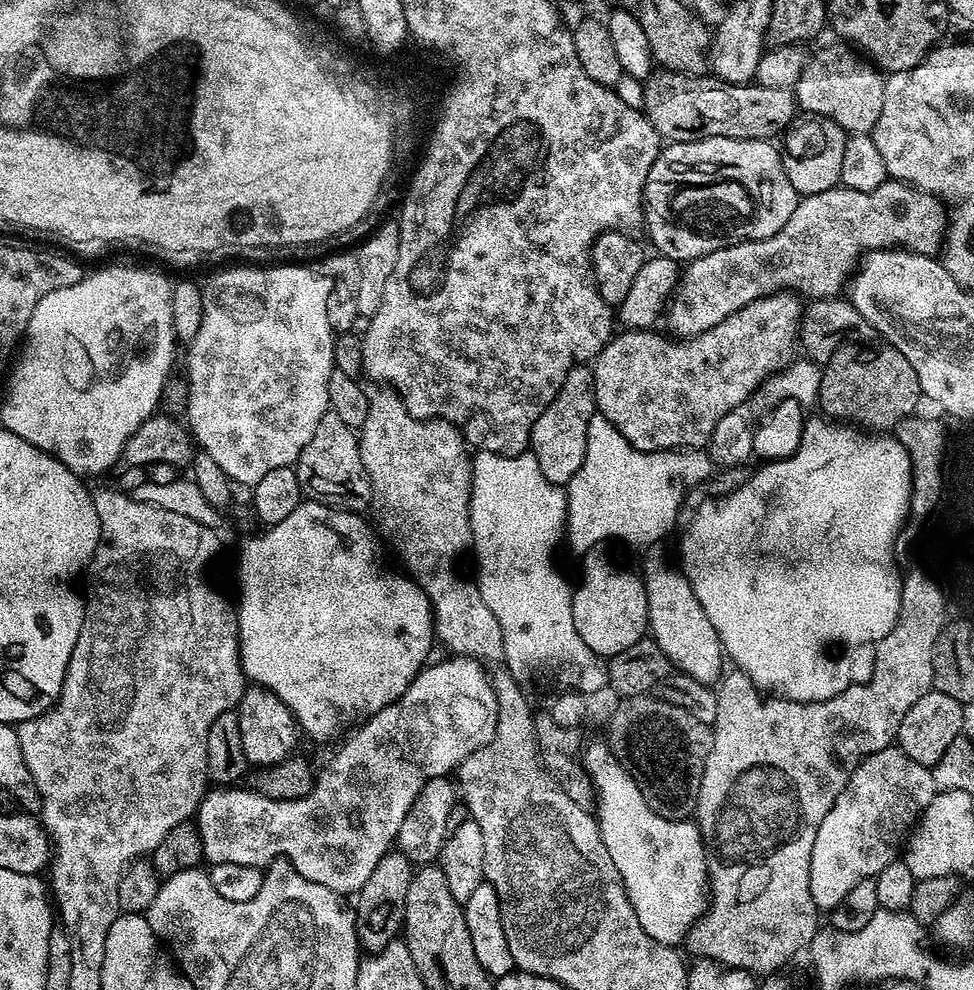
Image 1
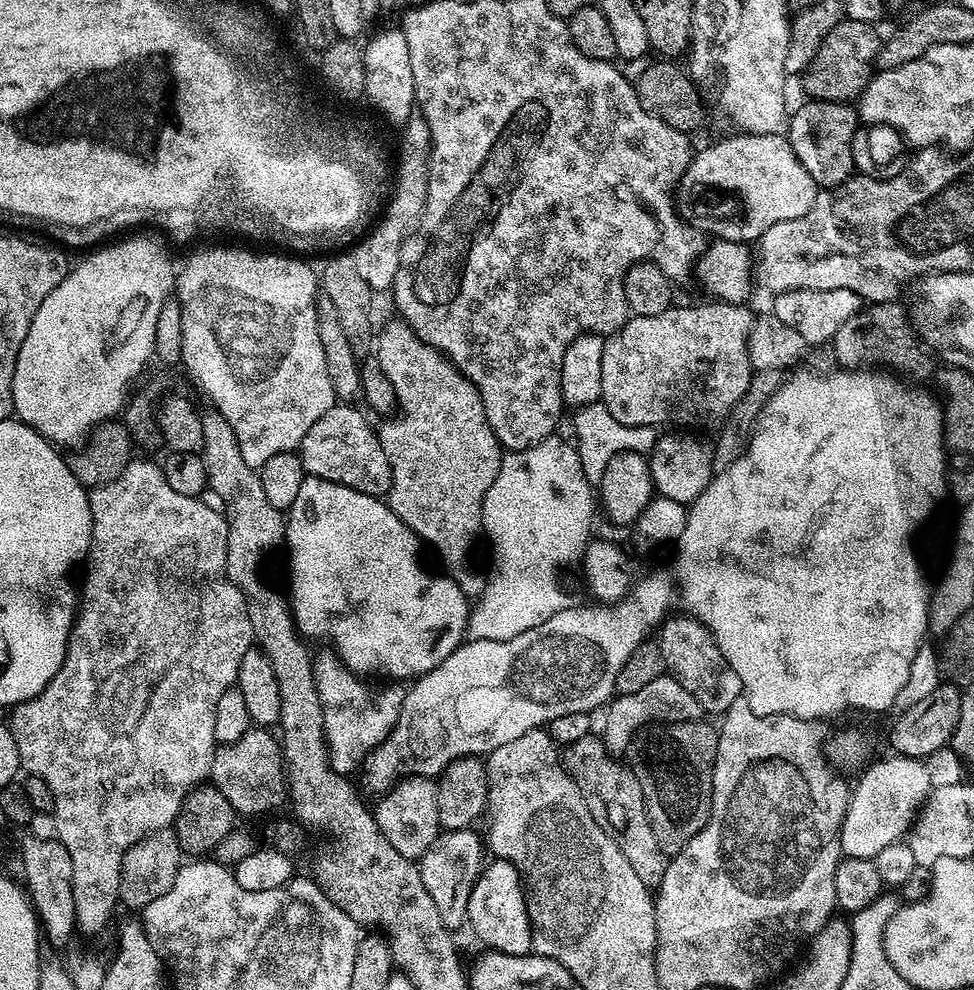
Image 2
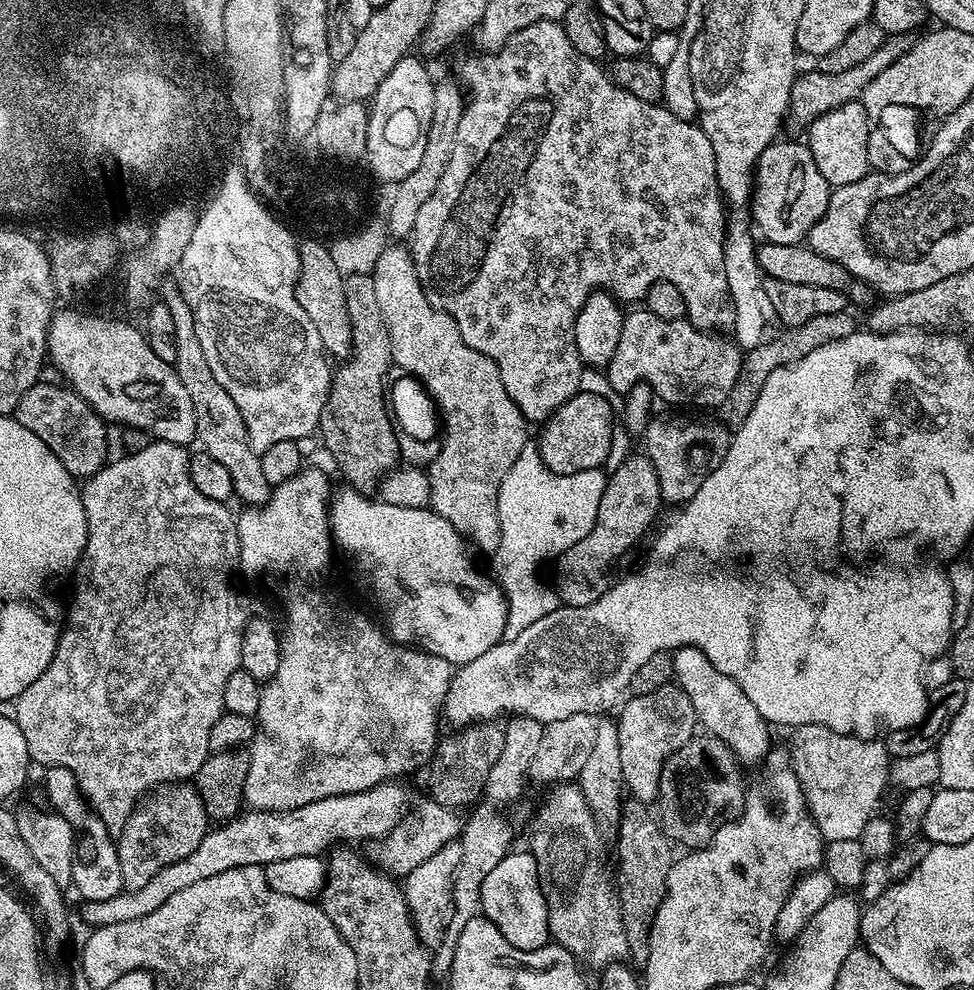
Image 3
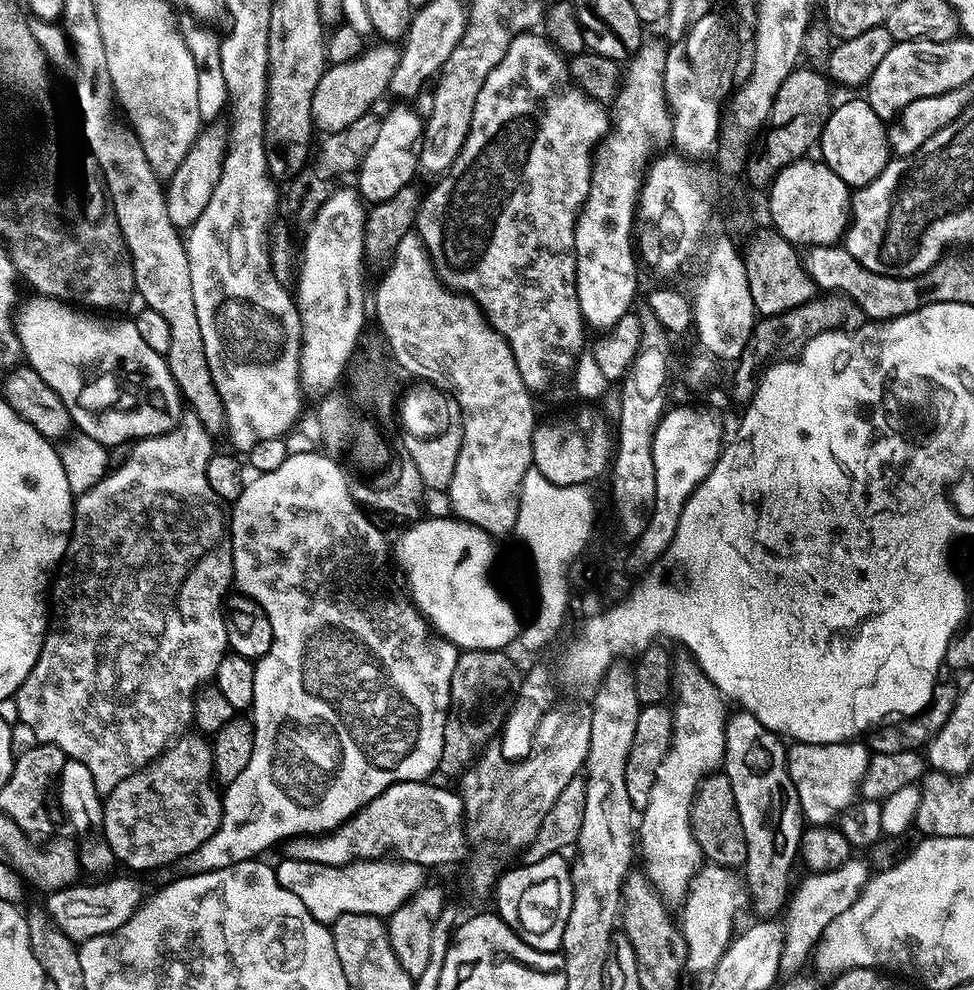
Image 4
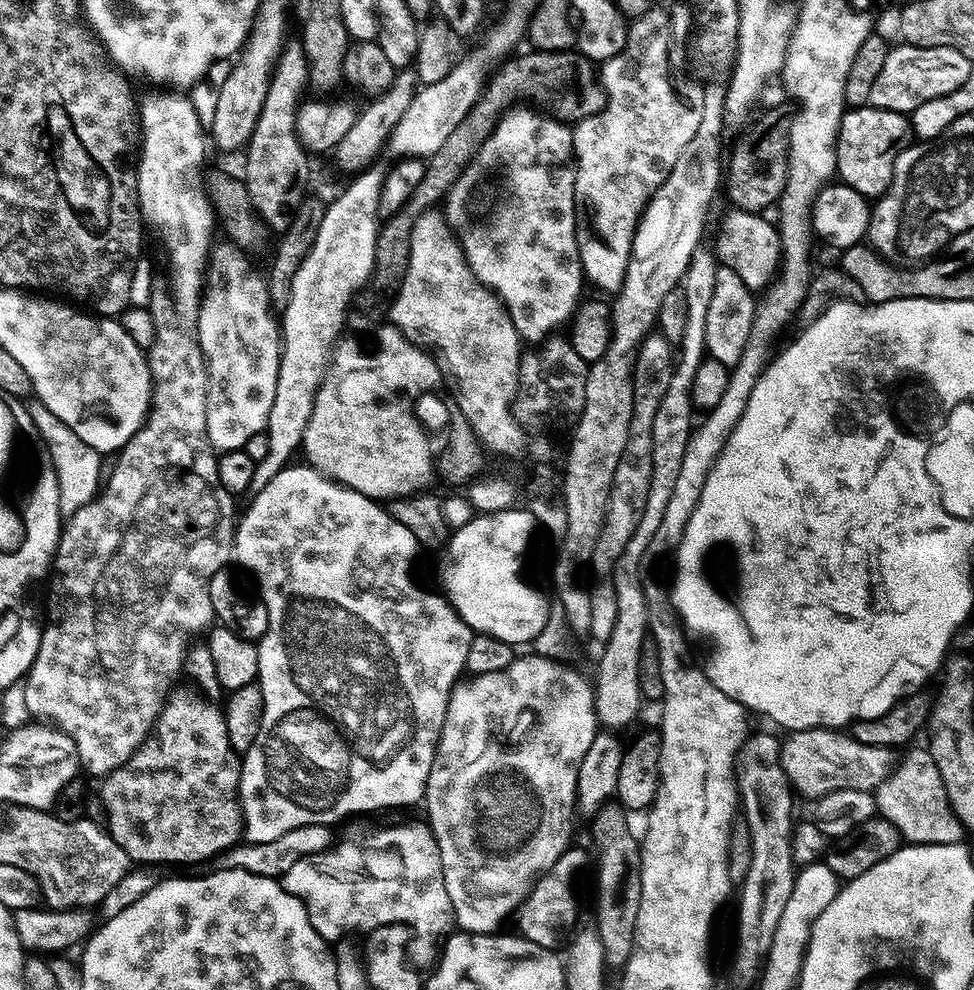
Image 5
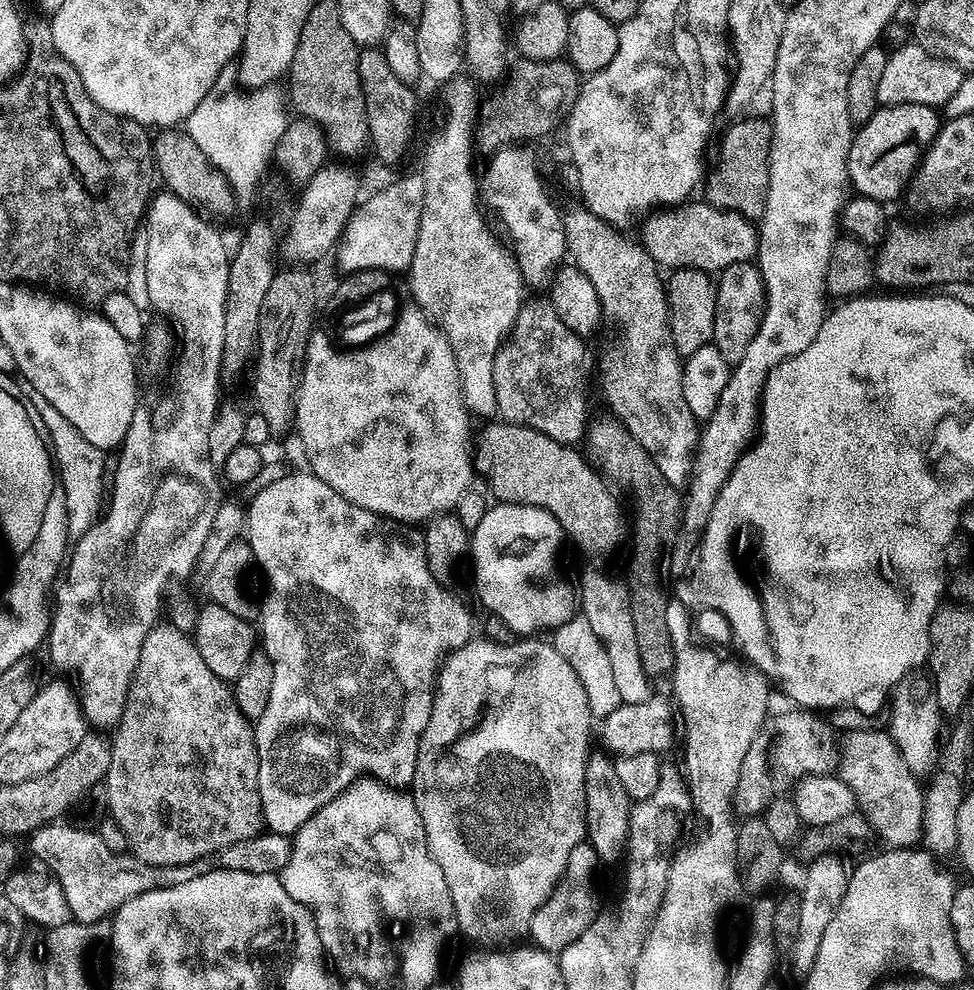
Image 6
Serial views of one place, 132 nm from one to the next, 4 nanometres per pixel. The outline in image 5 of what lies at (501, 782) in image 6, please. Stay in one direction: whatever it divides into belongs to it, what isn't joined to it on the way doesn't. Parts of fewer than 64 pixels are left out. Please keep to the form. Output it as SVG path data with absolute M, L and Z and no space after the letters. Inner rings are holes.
M520 654L510 666L506 666L502 670L481 676L472 674L467 677L469 680L467 678L461 679L453 688L448 699L446 718L436 743L434 762L430 766L430 778L426 782L422 804L423 807L428 807L426 823L432 829L434 838L438 842L438 850L442 858L442 874L446 882L446 894L450 894L454 920L463 931L478 936L499 933L503 929L500 927L503 926L504 919L511 912L513 915L519 909L520 905L531 894L536 881L545 872L552 869L554 862L558 862L558 858L573 843L572 823L575 822L576 816L578 817L576 787L578 786L579 767L582 764L582 758L586 755L586 750L590 748L590 744L598 733L598 721L596 719L596 697L593 685L589 681L587 684L574 669L567 668L564 664L566 663L556 658L537 654L530 654L530 656ZM527 712L532 715L532 725L521 734L517 744L507 742L503 748L500 748L500 744L496 744L496 740L492 740L492 732L496 732L496 720L500 720L500 728L504 728L504 732L515 733L519 729L520 719Z

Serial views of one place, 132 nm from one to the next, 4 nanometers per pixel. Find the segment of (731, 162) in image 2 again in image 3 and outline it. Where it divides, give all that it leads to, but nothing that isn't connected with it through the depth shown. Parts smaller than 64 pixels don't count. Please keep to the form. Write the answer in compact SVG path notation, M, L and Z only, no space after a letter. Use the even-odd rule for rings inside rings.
M772 143L761 154L760 163L756 165L750 212L755 227L764 231L763 239L767 243L796 246L807 237L808 231L823 219L824 212L828 210L830 181L816 164L807 143L780 143Z

